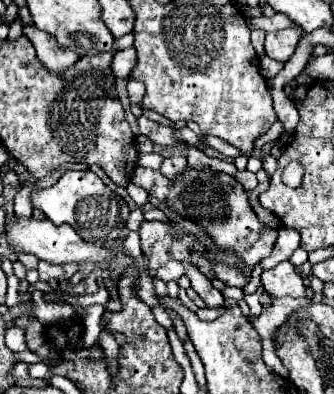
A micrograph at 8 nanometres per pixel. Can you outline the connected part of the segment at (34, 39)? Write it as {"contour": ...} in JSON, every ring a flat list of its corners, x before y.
{"contour":[[24,26,24,36,30,38,40,62,52,72,64,72,66,68,70,68,78,60,76,52,60,48,52,36,48,36,46,32,42,32,34,26]]}

